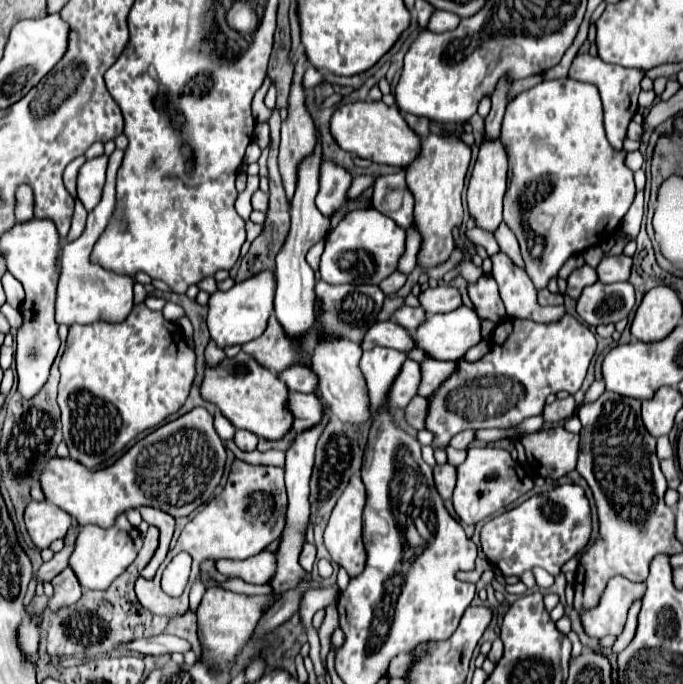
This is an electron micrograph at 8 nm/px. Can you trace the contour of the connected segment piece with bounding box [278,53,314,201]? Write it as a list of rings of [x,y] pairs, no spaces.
[[[300,53],[296,67],[294,67],[294,77],[292,77],[292,87],[290,87],[290,99],[288,99],[288,117],[282,121],[282,141],[280,141],[280,173],[282,173],[282,181],[284,181],[284,189],[286,195],[292,201],[294,195],[294,169],[298,167],[298,159],[306,157],[306,153],[310,153],[310,149],[314,149],[314,119],[306,107],[306,87],[304,87],[304,69],[306,69],[306,53]]]

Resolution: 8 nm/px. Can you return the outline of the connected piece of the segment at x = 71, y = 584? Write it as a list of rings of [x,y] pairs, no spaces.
[[[66,567],[60,575],[56,575],[52,579],[52,585],[54,585],[54,597],[48,603],[50,609],[60,609],[60,607],[72,605],[82,595],[78,579],[76,579],[76,575],[74,575],[74,571],[70,567]]]

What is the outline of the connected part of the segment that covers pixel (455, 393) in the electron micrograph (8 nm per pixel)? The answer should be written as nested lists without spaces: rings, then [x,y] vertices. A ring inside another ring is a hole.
[[[564,315],[552,323],[534,323],[528,319],[506,319],[494,329],[492,349],[476,363],[466,363],[460,359],[458,371],[450,377],[438,395],[430,399],[430,411],[426,419],[426,429],[434,433],[432,447],[446,447],[450,437],[464,429],[512,429],[532,415],[540,415],[544,401],[550,393],[568,391],[576,393],[582,387],[588,365],[596,353],[594,333],[572,315]]]

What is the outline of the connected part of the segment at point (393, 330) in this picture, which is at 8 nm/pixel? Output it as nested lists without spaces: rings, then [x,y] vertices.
[[[380,321],[378,325],[374,325],[374,329],[370,329],[370,333],[366,333],[366,341],[362,341],[362,349],[368,351],[374,349],[376,345],[404,353],[418,347],[412,333],[394,321]]]

